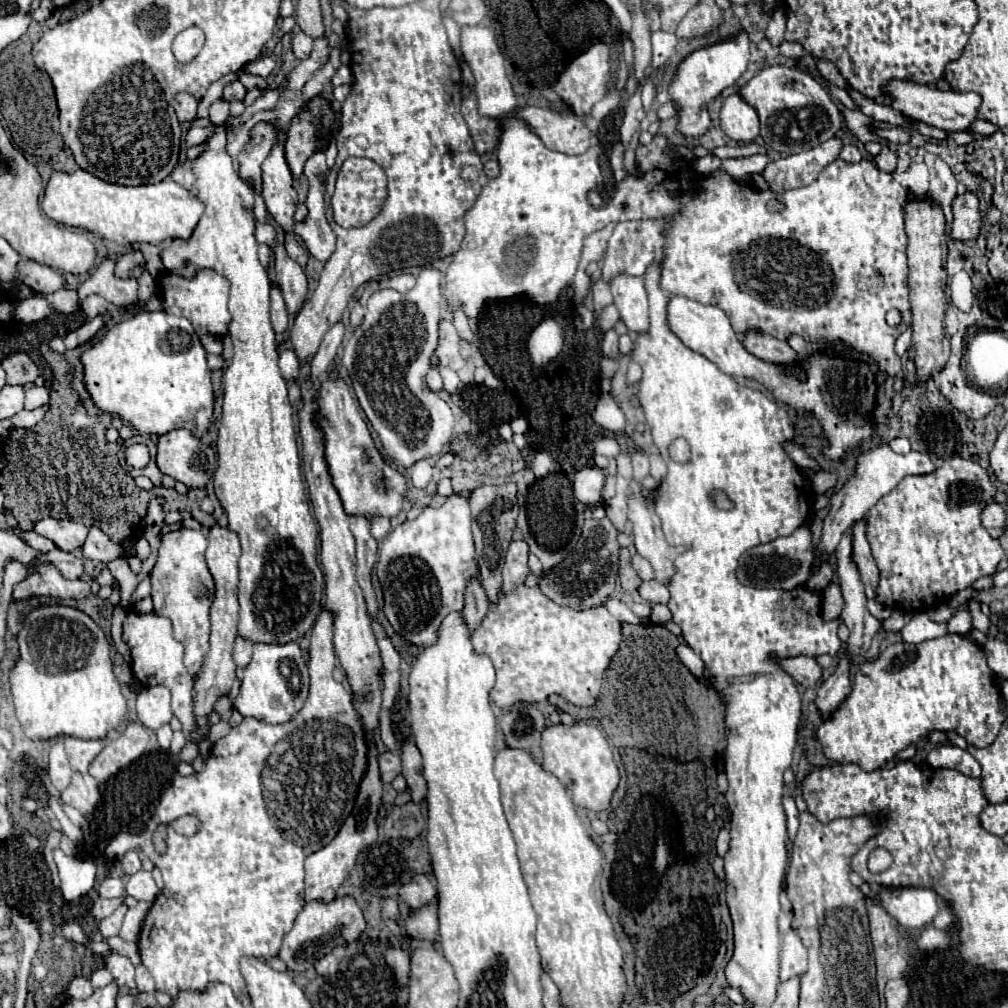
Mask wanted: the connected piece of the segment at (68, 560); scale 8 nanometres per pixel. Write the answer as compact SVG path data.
M55 549L55 551L49 551L43 555L43 561L51 561L59 567L59 571L63 573L65 579L81 579L85 575L85 569L83 569L83 561L71 553L65 553L61 549Z

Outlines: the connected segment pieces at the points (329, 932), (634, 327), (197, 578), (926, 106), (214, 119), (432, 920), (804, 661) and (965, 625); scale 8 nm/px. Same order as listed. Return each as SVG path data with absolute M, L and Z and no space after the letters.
M351 895L335 897L333 901L309 901L305 903L303 911L299 913L293 929L285 935L279 957L287 963L287 969L303 973L309 967L313 967L321 957L329 955L339 945L355 943L361 933L365 931L365 919L357 905L357 901Z
M619 275L611 281L611 293L615 299L615 307L621 313L621 321L627 325L631 333L643 335L649 331L649 309L647 309L647 293L641 277Z
M175 529L161 537L157 563L151 571L151 597L157 615L169 617L173 623L173 635L185 645L185 667L195 677L201 669L203 657L209 649L209 607L215 593L213 577L205 563L207 539L195 529Z
M891 79L887 85L881 87L881 91L891 97L891 107L895 111L899 111L901 115L905 115L913 121L923 121L923 123L933 125L943 131L967 131L969 125L975 121L977 107L981 103L979 95L975 95L975 93L939 91L931 85L913 83L909 79Z
M220 98L216 102L214 102L210 108L210 121L213 124L221 124L226 121L226 119L230 115L230 103L223 98Z
M435 903L415 909L411 913L411 917L407 919L407 933L413 939L433 941L437 935L437 929L439 929L439 923L437 923L437 905Z
M803 655L783 659L781 667L803 687L813 687L821 679L821 673L823 673L815 657L803 657Z
M959 611L955 617L949 619L949 633L959 633L965 635L971 629L971 617L967 611Z

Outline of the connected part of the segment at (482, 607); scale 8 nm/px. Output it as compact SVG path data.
M473 577L467 583L465 591L465 607L463 607L463 619L471 627L471 631L481 623L483 615L487 613L487 595L481 585L481 577Z

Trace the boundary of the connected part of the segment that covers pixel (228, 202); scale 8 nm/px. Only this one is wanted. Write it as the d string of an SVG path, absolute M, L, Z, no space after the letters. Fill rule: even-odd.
M217 129L217 133L207 139L207 151L199 155L199 159L195 161L193 165L193 173L197 177L197 197L205 203L205 213L203 213L203 219L199 221L199 227L193 231L191 239L187 243L179 243L179 239L173 239L173 241L167 241L163 247L163 265L167 271L179 275L179 277L185 277L185 279L193 279L199 271L203 269L213 269L217 271L219 275L223 275L229 283L231 283L231 293L229 293L229 313L231 313L231 323L229 323L229 337L233 341L233 347L235 347L235 355L229 363L229 367L225 369L225 377L223 377L223 389L225 389L225 403L223 403L223 415L221 415L221 427L219 427L219 441L217 441L217 455L219 455L219 463L217 463L217 471L215 471L215 495L227 515L227 521L229 521L229 529L237 533L239 541L241 541L241 559L239 559L239 605L241 605L241 611L239 611L239 637L243 639L249 639L251 643L291 643L291 641L297 641L299 637L303 637L315 623L315 617L317 617L317 611L321 611L321 593L323 593L323 587L325 587L325 579L323 579L323 573L317 565L317 539L319 539L319 527L315 523L315 517L311 515L309 511L309 499L305 495L305 485L303 485L303 479L301 479L301 459L299 459L299 451L297 451L297 437L295 437L295 425L293 425L293 407L289 403L289 397L287 397L287 385L285 385L285 379L283 375L279 373L279 355L277 355L277 345L275 345L275 331L271 327L271 321L269 321L269 291L271 291L271 285L269 285L269 277L267 277L267 271L259 265L259 259L257 259L257 243L255 243L255 237L253 237L253 213L251 213L251 207L253 207L253 191L241 181L241 177L233 171L233 163L231 163L231 157L225 153L225 131L223 129Z

